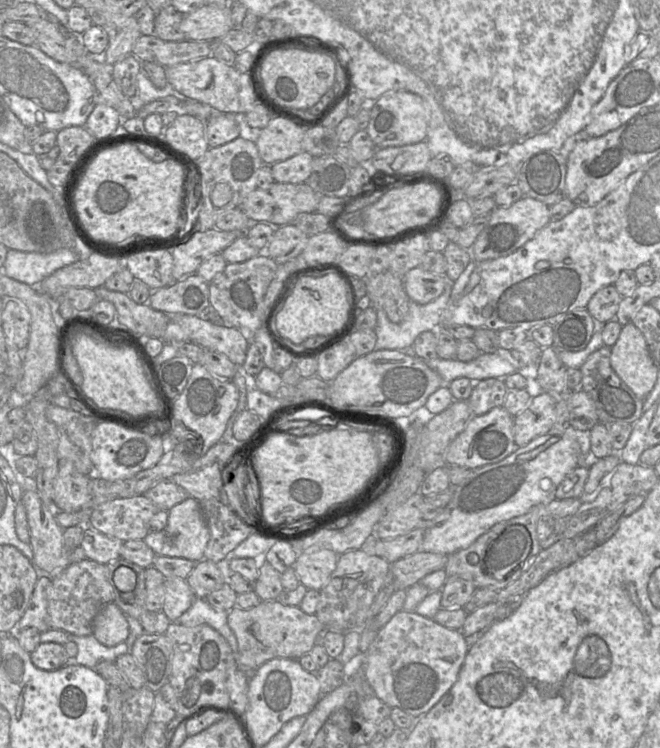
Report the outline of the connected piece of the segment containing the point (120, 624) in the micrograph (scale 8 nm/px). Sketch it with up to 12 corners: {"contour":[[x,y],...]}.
{"contour":[[110,602],[93,621],[93,635],[103,645],[126,642],[126,615]]}

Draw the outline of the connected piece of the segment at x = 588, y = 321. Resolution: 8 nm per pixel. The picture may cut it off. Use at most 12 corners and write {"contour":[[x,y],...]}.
{"contour":[[575,309],[553,325],[557,350],[583,350],[595,320]]}

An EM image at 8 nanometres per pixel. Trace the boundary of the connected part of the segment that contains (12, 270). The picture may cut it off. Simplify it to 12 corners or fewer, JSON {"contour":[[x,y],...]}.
{"contour":[[9,249],[3,275],[30,286],[79,259],[51,253]]}

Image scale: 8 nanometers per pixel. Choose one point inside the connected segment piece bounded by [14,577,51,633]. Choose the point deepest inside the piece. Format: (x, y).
(36, 616)

